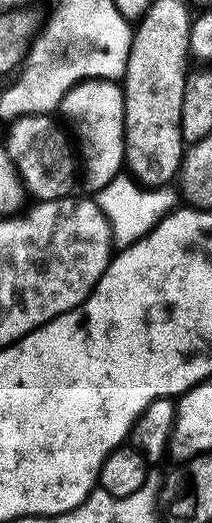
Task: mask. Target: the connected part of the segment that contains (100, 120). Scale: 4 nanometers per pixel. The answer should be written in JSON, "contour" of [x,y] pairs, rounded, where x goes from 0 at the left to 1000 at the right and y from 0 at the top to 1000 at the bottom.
{"contour":[[[406,151],[316,176],[274,214],[340,235],[335,250],[368,277],[368,306],[387,315],[387,352],[434,365],[420,369],[467,369],[476,359],[533,350],[590,319],[580,166],[547,153]]]}

